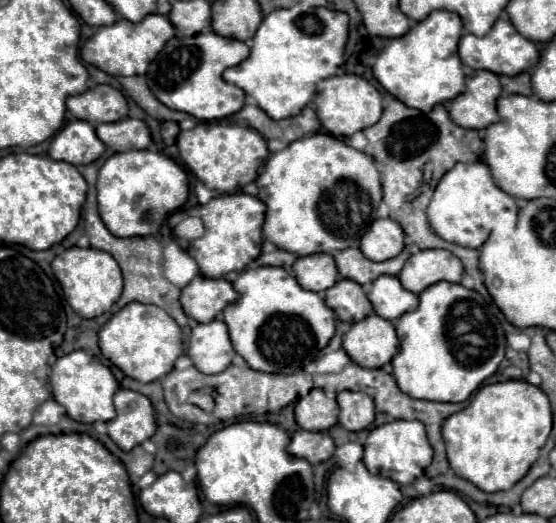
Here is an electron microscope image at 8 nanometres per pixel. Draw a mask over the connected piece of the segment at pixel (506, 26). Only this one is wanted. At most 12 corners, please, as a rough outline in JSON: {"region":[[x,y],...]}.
{"region":[[508,18],[458,44],[474,70],[516,76],[540,52]]}

